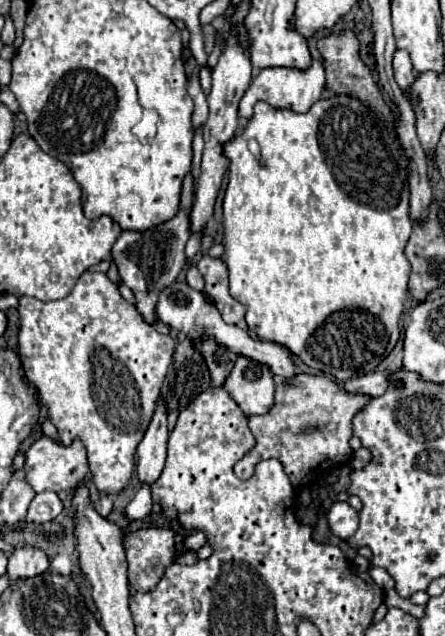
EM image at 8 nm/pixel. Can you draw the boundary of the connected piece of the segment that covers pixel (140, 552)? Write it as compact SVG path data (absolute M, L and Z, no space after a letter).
M150 527L124 533L128 577L136 593L148 593L162 579L164 569L176 561L176 533L166 527Z

